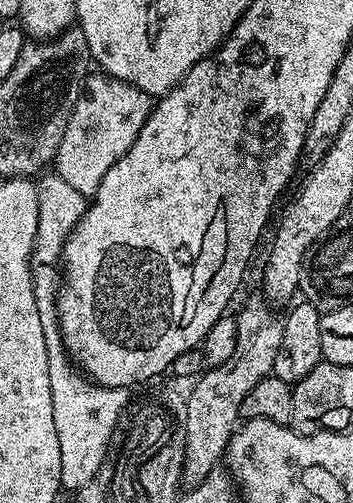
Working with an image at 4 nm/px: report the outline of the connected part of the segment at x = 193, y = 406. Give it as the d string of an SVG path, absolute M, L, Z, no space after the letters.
M265 298L250 299L242 307L242 312L237 312L238 332L236 333L236 349L232 349L232 357L224 361L224 365L209 368L205 373L198 376L194 387L184 399L184 422L182 428L187 433L187 445L184 449L181 482L186 485L197 485L203 482L214 470L214 462L225 456L226 449L230 444L230 437L236 430L236 424L240 419L240 405L244 397L252 390L256 381L271 374L276 361L276 349L280 349L280 337L282 325L279 316L274 316L271 304Z

